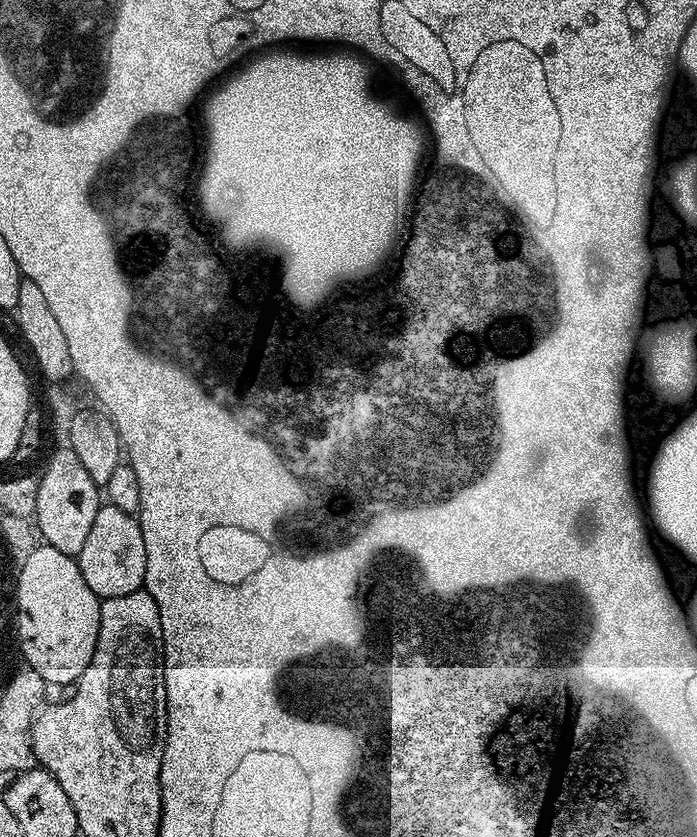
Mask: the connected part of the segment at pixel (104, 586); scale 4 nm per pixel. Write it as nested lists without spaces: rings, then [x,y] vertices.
[[[105,503],[94,518],[94,526],[90,526],[90,535],[86,537],[86,546],[82,546],[78,563],[86,586],[90,586],[98,598],[109,600],[141,591],[146,578],[146,542],[142,538],[139,519]]]

